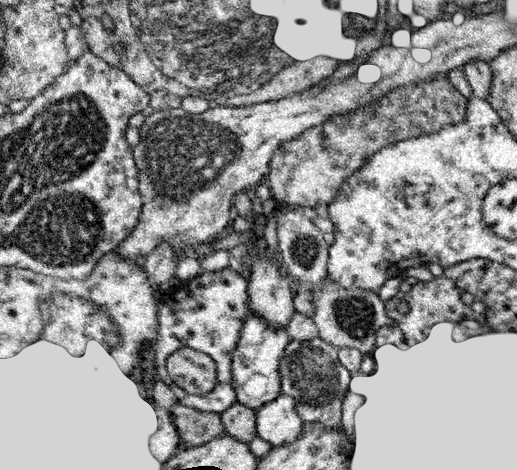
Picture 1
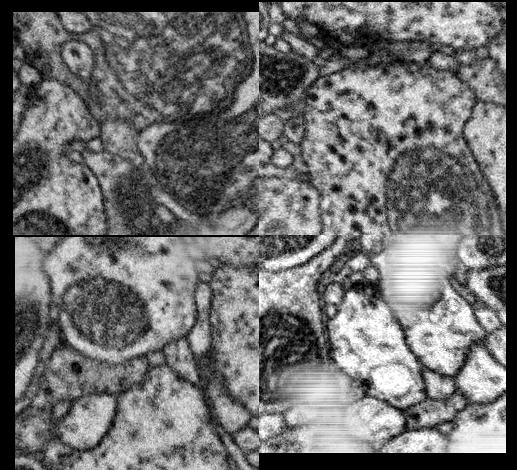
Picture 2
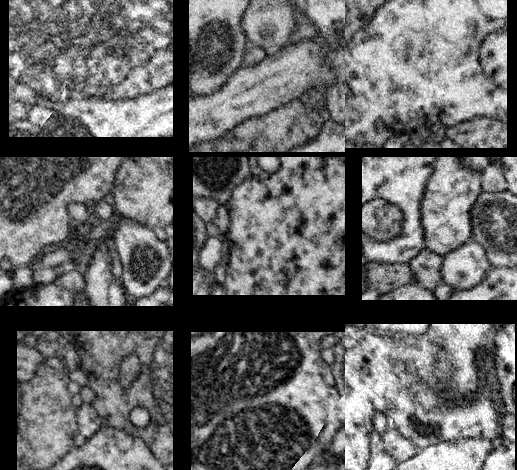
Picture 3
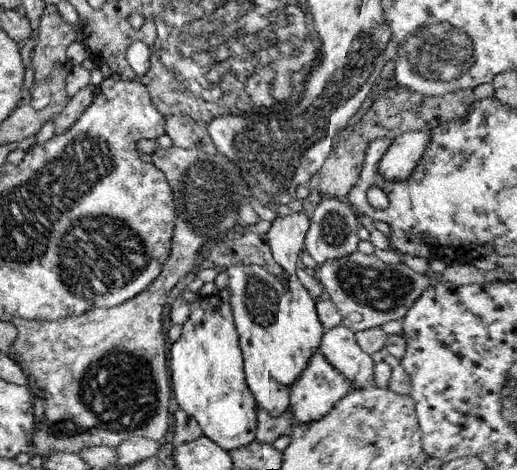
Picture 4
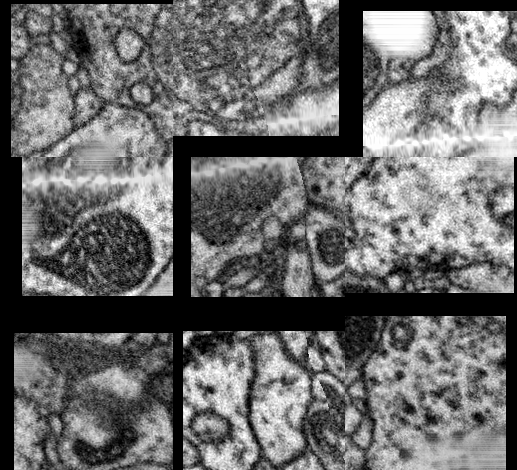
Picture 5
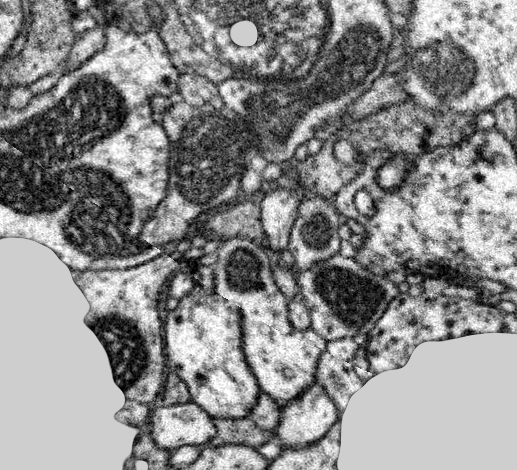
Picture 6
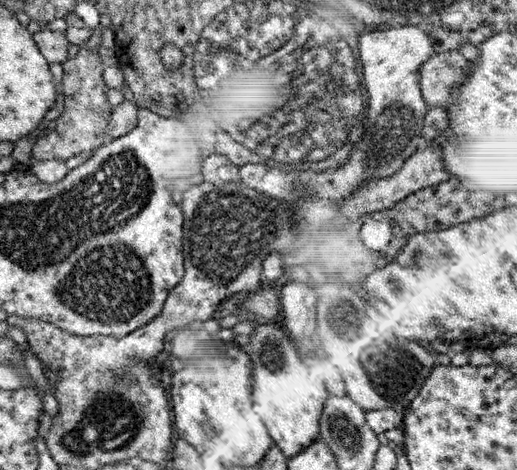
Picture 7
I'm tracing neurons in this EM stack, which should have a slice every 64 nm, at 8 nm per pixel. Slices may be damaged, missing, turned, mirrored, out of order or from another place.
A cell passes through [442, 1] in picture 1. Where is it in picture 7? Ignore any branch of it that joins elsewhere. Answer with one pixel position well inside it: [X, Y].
[436, 75]

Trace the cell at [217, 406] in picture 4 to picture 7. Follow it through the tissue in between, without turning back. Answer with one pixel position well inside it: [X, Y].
[209, 399]

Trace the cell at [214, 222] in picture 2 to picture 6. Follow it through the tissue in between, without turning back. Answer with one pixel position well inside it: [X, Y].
[279, 210]

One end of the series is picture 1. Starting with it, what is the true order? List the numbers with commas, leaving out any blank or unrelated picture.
1, 3, 5, 7, 6, 4, 2

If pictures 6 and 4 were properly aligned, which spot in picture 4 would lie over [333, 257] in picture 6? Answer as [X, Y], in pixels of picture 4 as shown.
[355, 257]

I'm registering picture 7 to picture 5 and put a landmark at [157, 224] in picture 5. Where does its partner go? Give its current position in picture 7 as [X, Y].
[160, 259]

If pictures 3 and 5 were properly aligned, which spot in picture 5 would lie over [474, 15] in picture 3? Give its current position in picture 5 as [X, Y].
[480, 166]

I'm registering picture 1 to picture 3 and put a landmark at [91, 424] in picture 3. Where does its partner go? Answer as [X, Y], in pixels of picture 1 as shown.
[75, 50]

